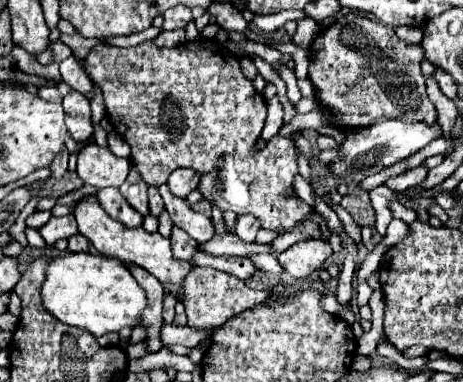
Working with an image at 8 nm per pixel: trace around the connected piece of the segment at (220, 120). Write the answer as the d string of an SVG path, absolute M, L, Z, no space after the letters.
M196 39L196 41L186 41L186 43L180 43L178 47L154 47L150 41L144 41L136 47L130 47L130 49L120 49L120 47L110 47L110 45L96 45L90 55L86 57L86 69L88 69L88 75L94 83L100 85L102 93L104 93L104 101L106 101L106 113L108 113L108 119L110 123L114 125L114 129L128 141L128 145L132 147L132 165L134 169L140 173L140 177L152 185L152 187L160 187L162 183L166 183L168 175L178 169L178 167L190 167L194 169L198 175L200 175L200 183L198 183L198 191L202 193L204 201L208 201L210 205L216 205L222 213L224 211L234 211L236 215L254 215L258 221L260 221L260 227L262 229L268 229L268 231L276 231L278 235L282 233L288 233L290 229L294 227L300 227L308 215L312 213L312 207L302 201L296 193L294 193L294 179L298 175L298 155L296 155L296 145L290 137L282 137L280 133L274 135L270 141L266 141L266 145L262 149L256 149L256 143L260 141L260 133L264 129L264 121L266 121L266 99L262 97L262 93L258 93L252 85L250 79L244 77L240 65L238 65L238 57L228 51L226 45L222 45L220 41L216 39Z

